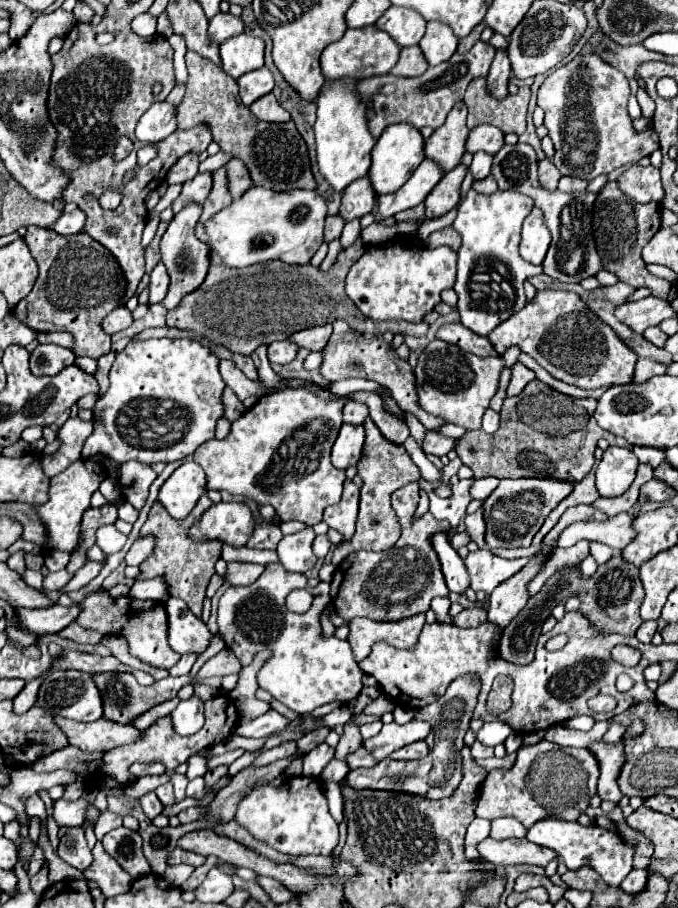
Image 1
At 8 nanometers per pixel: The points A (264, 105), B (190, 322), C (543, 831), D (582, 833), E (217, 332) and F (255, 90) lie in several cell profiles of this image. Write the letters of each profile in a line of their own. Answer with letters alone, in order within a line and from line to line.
A
B E
C D
F

